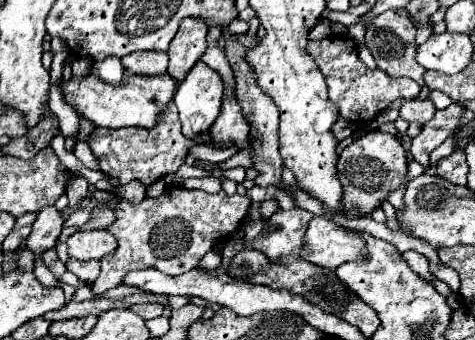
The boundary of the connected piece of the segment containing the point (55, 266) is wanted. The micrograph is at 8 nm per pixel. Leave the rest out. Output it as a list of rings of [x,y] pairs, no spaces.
[[[50,249],[50,251],[46,251],[44,255],[42,255],[42,261],[44,261],[44,265],[54,273],[54,277],[56,279],[60,279],[62,277],[62,273],[66,271],[66,265],[58,259],[58,255],[56,255],[56,249]]]

